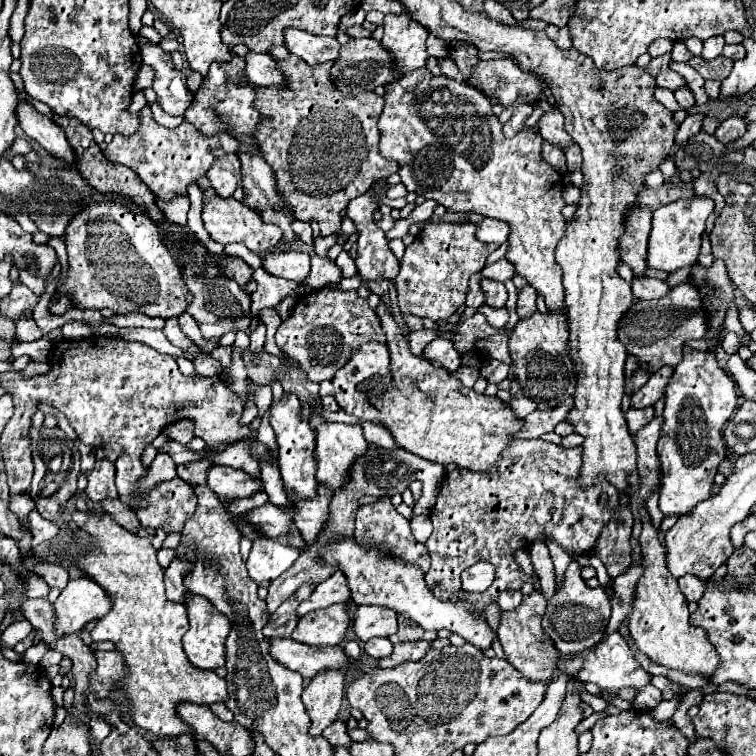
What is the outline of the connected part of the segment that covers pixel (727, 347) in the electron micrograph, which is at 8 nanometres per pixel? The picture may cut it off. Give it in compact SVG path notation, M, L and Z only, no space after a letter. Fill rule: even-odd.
M727 332L724 336L722 347L728 355L738 353L739 339L734 332Z

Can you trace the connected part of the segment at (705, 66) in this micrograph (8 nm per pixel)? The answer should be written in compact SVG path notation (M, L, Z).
M693 56L689 60L689 66L693 66L705 80L723 80L731 72L734 61L724 56L719 56L713 60L703 60L701 56Z

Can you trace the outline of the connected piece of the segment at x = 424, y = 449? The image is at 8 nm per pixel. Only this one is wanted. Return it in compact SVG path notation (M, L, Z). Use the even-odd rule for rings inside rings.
M383 300L375 312L387 336L393 382L391 388L383 396L371 400L371 404L375 404L375 408L383 414L381 424L391 430L395 442L407 452L431 462L453 462L475 472L489 472L491 468L497 468L499 456L515 440L515 434L523 430L525 420L517 418L513 408L501 398L477 394L473 388L463 386L449 370L413 354L407 336L399 330Z

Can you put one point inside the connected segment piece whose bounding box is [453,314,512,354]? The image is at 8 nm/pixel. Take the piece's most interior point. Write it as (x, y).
(467, 334)

